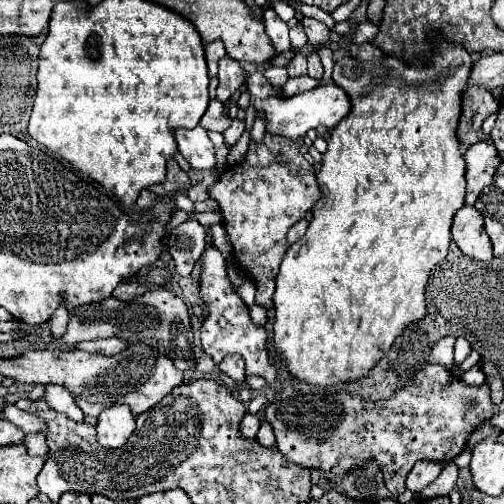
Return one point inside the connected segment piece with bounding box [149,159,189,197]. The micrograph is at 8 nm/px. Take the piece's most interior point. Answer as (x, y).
(176, 179)

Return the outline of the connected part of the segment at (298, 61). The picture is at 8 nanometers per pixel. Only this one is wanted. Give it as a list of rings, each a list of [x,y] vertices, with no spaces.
[[[297,49],[295,59],[291,59],[291,63],[287,63],[287,71],[289,71],[289,77],[299,77],[299,75],[307,73],[307,55],[301,49]]]

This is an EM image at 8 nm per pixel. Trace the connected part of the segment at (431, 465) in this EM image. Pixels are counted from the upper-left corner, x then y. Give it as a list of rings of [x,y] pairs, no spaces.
[[[419,461],[419,463],[415,463],[415,467],[407,475],[407,489],[411,489],[413,493],[419,493],[423,487],[431,485],[439,477],[441,469],[443,469],[443,465],[437,463],[437,461]]]

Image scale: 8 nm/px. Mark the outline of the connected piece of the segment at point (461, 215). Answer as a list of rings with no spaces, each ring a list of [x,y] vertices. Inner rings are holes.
[[[463,205],[455,213],[453,225],[451,225],[451,235],[453,235],[453,241],[457,243],[457,247],[465,255],[469,255],[473,259],[481,259],[481,261],[493,259],[493,247],[491,247],[489,235],[483,229],[483,217],[475,207]]]

